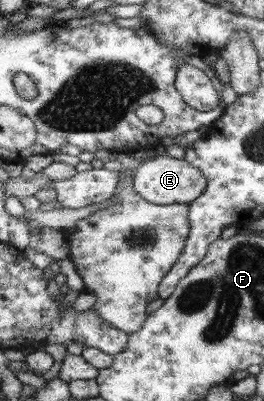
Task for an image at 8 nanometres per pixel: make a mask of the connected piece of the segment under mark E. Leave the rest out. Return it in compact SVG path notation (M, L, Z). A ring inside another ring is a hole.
M163 153L163 155L151 155L139 164L135 169L133 184L135 191L153 204L191 204L204 194L208 180L204 172L189 161L171 158L171 154L168 156L167 153Z

